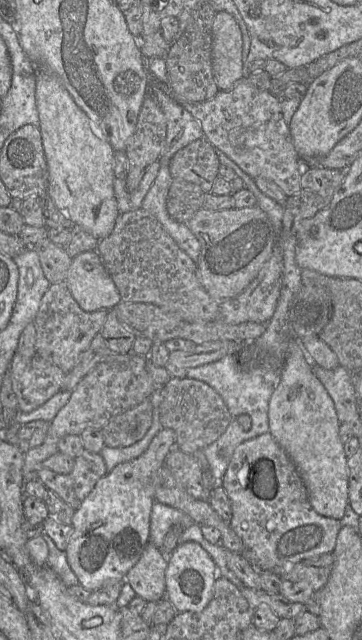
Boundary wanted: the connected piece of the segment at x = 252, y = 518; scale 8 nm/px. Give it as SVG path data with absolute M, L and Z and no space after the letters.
M270 432L246 440L236 447L221 483L232 505L229 525L247 549L241 555L258 570L280 574L287 563L296 564L334 551L340 520L320 515L314 510L296 466Z

